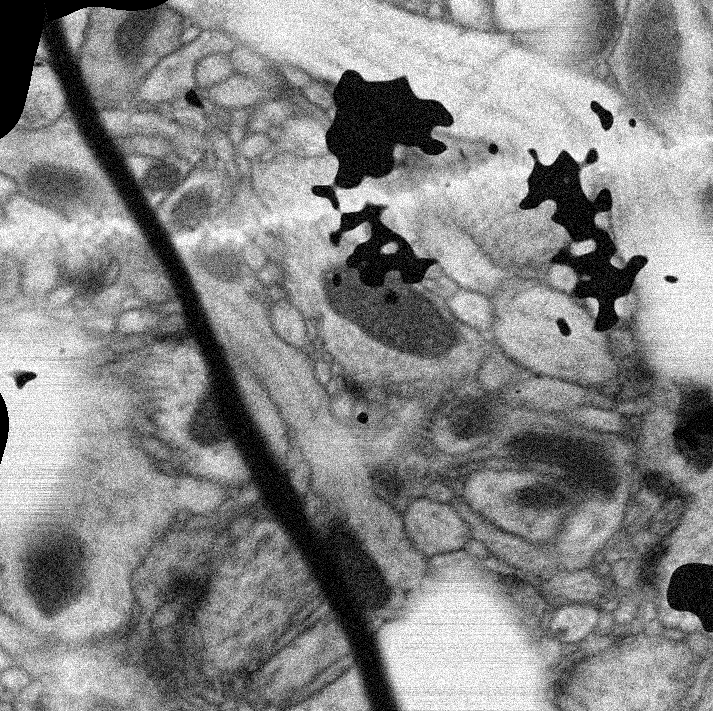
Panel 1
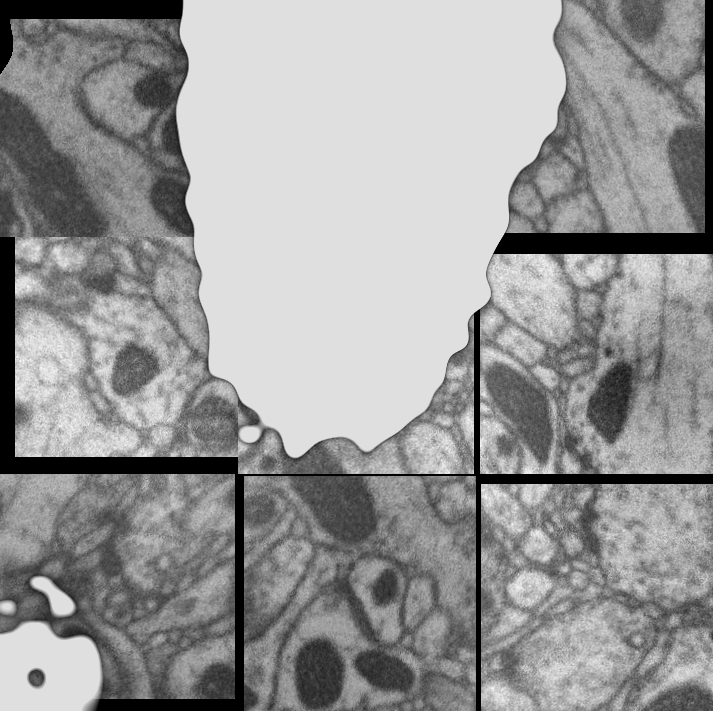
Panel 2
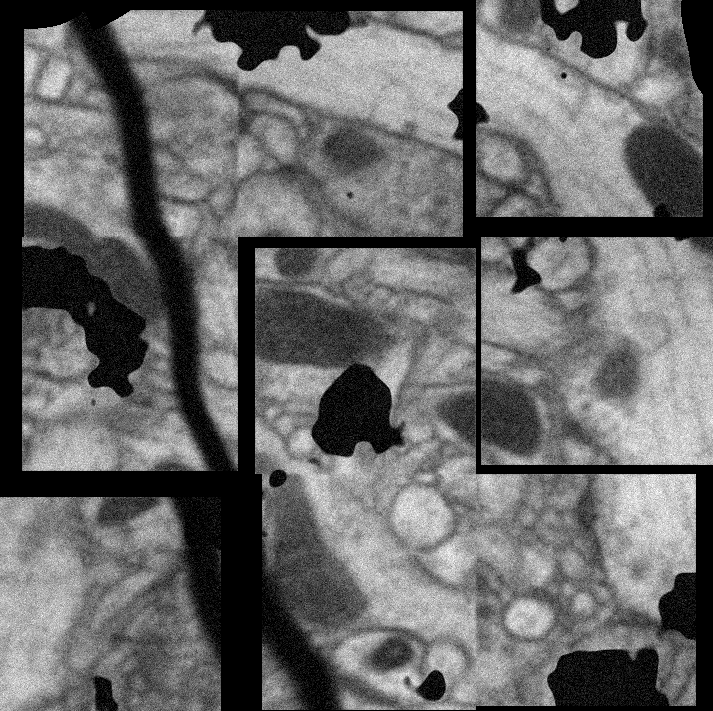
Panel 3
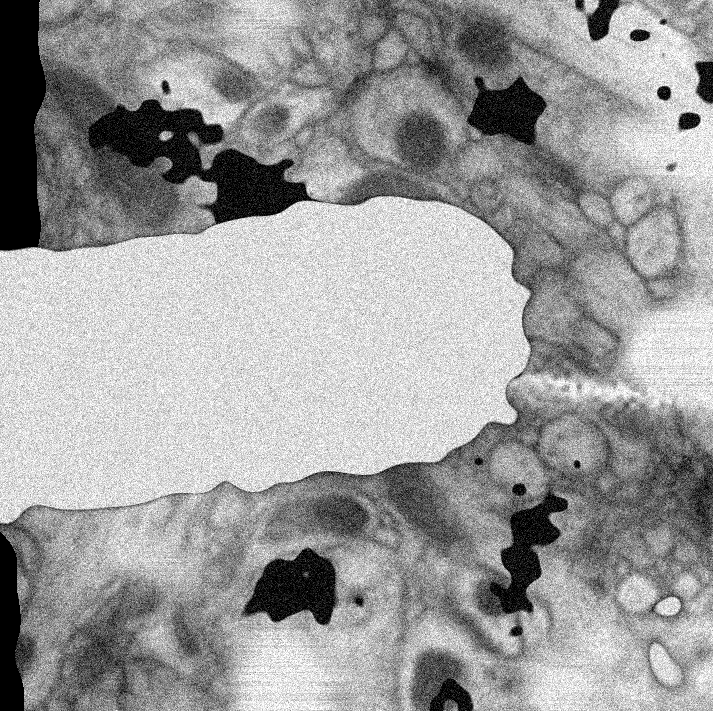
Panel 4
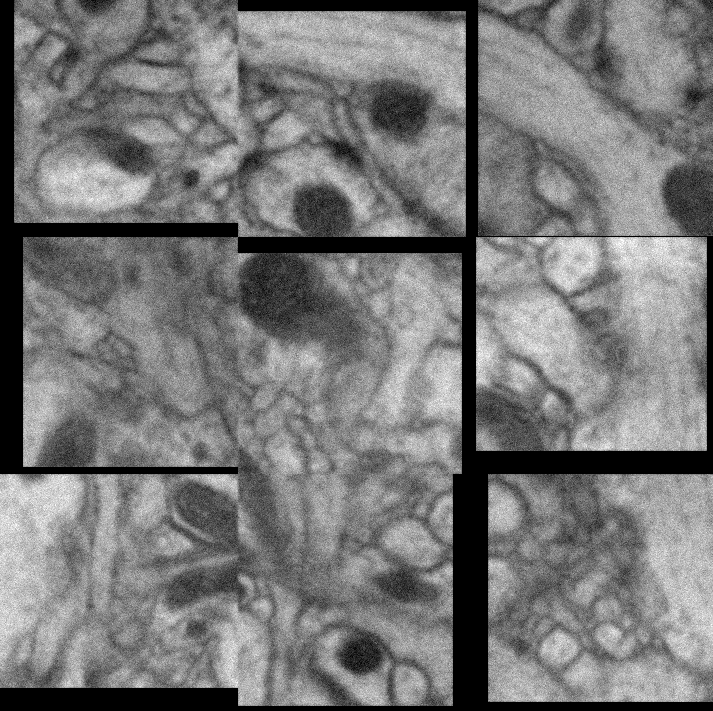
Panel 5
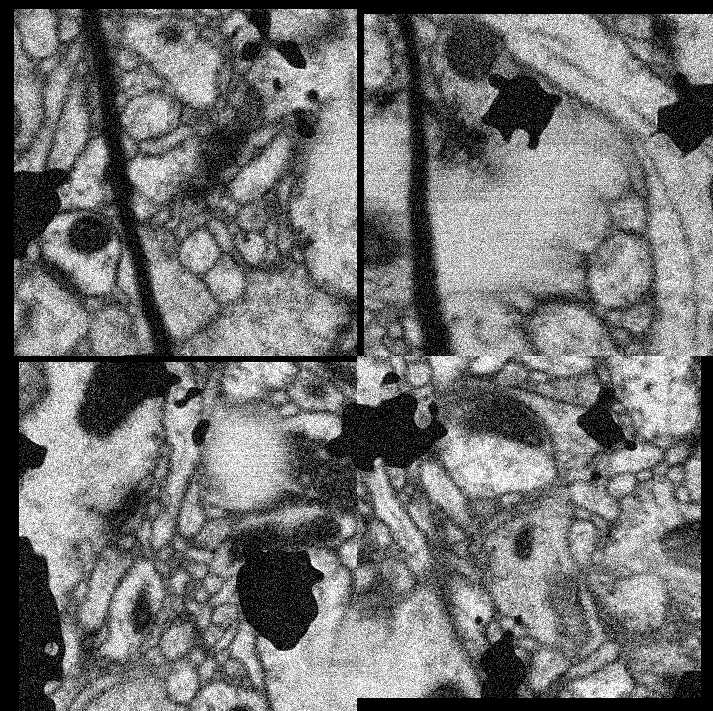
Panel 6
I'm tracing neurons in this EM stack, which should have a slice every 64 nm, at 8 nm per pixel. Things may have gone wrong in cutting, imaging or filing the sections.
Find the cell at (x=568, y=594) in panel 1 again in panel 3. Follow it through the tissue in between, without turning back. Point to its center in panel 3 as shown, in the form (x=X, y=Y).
(x=534, y=566)

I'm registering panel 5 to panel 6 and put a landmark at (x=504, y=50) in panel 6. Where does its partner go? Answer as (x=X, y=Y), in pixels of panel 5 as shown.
(x=439, y=98)

